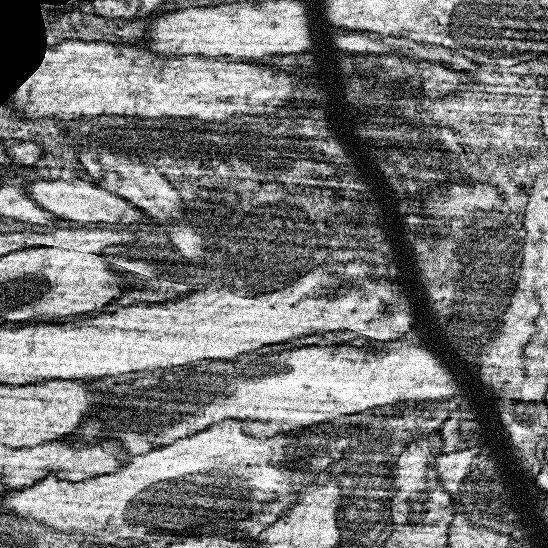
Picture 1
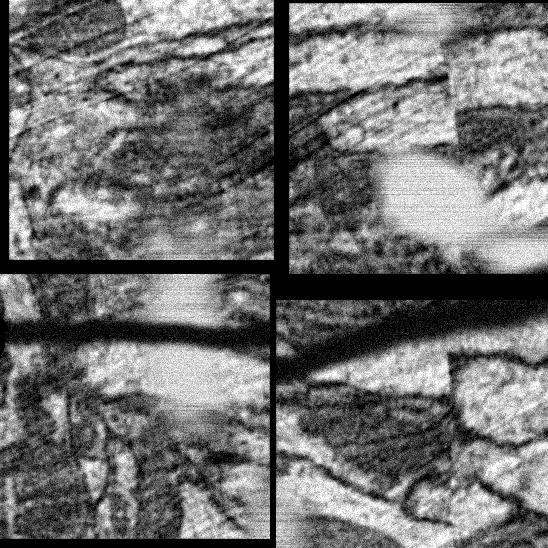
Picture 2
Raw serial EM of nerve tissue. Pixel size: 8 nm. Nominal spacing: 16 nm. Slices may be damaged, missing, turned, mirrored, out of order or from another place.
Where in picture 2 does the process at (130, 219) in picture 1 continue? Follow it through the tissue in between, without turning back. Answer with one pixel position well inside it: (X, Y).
(526, 202)

